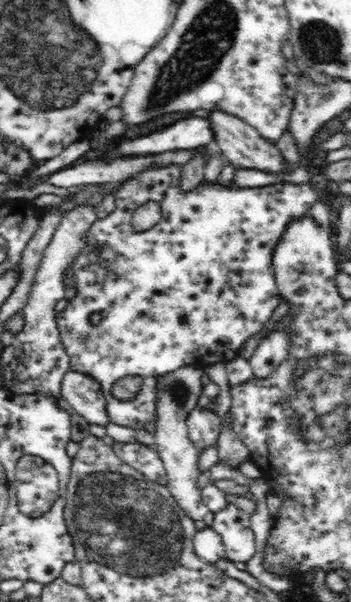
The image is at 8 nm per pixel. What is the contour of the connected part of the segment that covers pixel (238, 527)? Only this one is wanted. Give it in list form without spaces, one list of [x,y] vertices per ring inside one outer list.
[[[226,503],[222,511],[215,513],[211,525],[211,528],[222,536],[226,558],[239,566],[250,561],[256,553],[254,532],[250,528],[250,516],[236,505]]]

